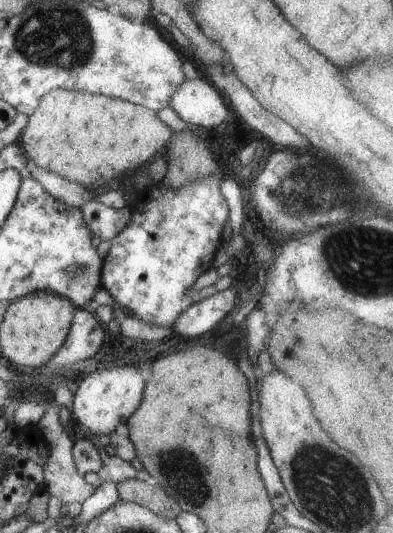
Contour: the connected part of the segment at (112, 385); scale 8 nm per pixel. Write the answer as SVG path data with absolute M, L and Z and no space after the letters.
M131 365L116 366L106 370L98 369L86 375L81 375L73 387L74 400L69 413L80 426L86 426L99 439L109 437L116 431L119 424L127 420L136 412L146 386L141 369Z

